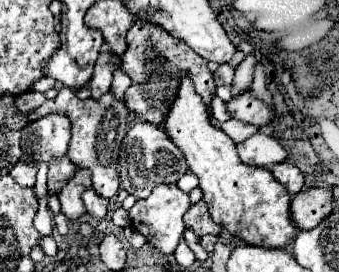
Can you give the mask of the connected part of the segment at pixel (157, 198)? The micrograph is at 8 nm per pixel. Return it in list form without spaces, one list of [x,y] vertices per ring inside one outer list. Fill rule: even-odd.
[[[158,185],[148,199],[136,201],[136,205],[130,209],[130,223],[132,227],[146,237],[146,243],[158,249],[162,255],[172,255],[174,247],[178,245],[178,239],[184,235],[186,225],[182,221],[184,213],[190,209],[190,199],[184,191],[180,191],[176,185]]]

